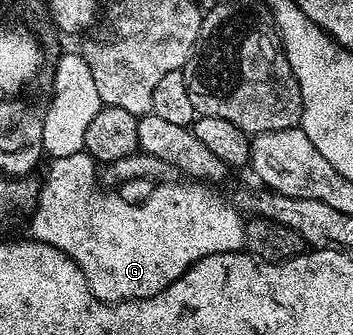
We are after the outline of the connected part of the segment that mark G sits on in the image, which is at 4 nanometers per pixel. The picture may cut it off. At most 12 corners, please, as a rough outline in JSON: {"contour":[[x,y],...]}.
{"contour":[[85,150],[42,177],[30,235],[98,300],[149,298],[243,248],[199,182],[130,204]]}

